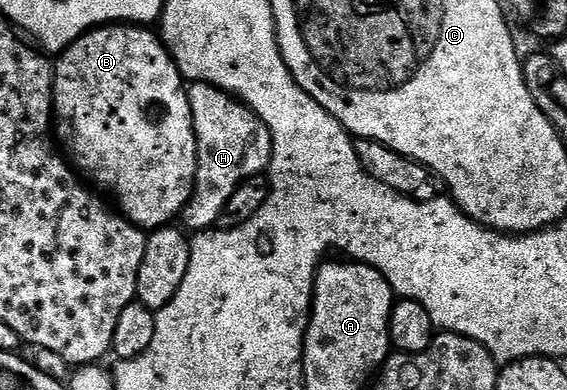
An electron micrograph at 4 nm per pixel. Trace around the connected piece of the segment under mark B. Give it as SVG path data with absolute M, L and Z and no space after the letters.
M109 24L88 31L73 46L69 46L67 50L57 57L60 59L55 59L54 81L52 84L54 134L62 147L63 153L70 159L71 165L97 191L105 190L105 192L100 192L105 195L112 194L113 199L111 198L111 201L113 203L115 203L114 201L117 202L115 205L118 207L119 213L127 218L133 226L139 226L145 232L158 230L161 226L175 223L183 215L184 206L192 199L192 189L196 187L196 133L192 123L186 79L180 75L180 70L176 67L176 62L164 46L161 35L156 32L151 34L148 30L151 29L140 24Z

